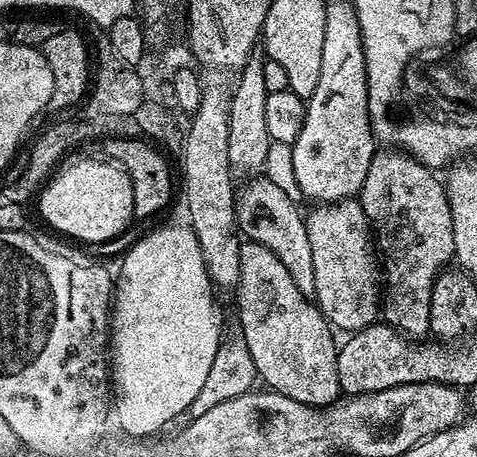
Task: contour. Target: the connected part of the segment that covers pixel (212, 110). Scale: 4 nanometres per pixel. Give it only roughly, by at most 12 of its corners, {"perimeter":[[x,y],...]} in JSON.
{"perimeter":[[230,90],[191,115],[187,221],[213,287],[235,287],[242,243],[230,164]]}

